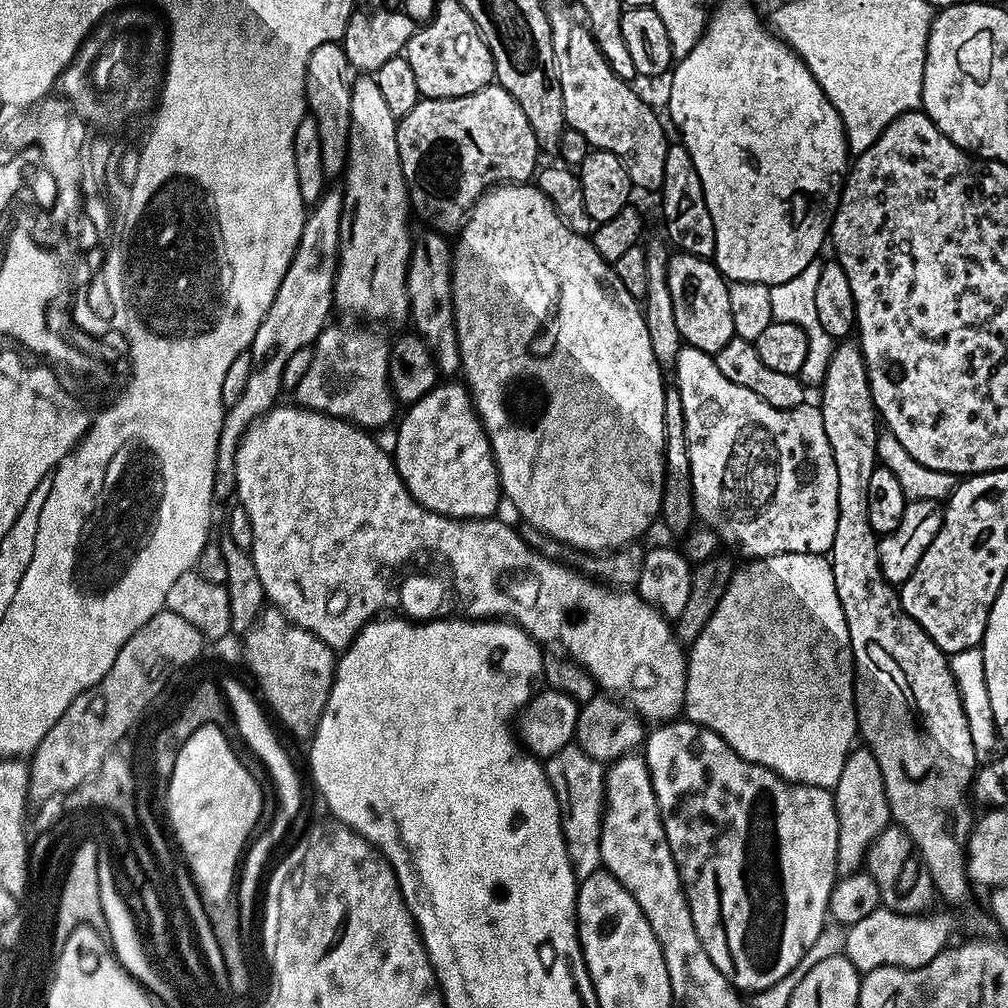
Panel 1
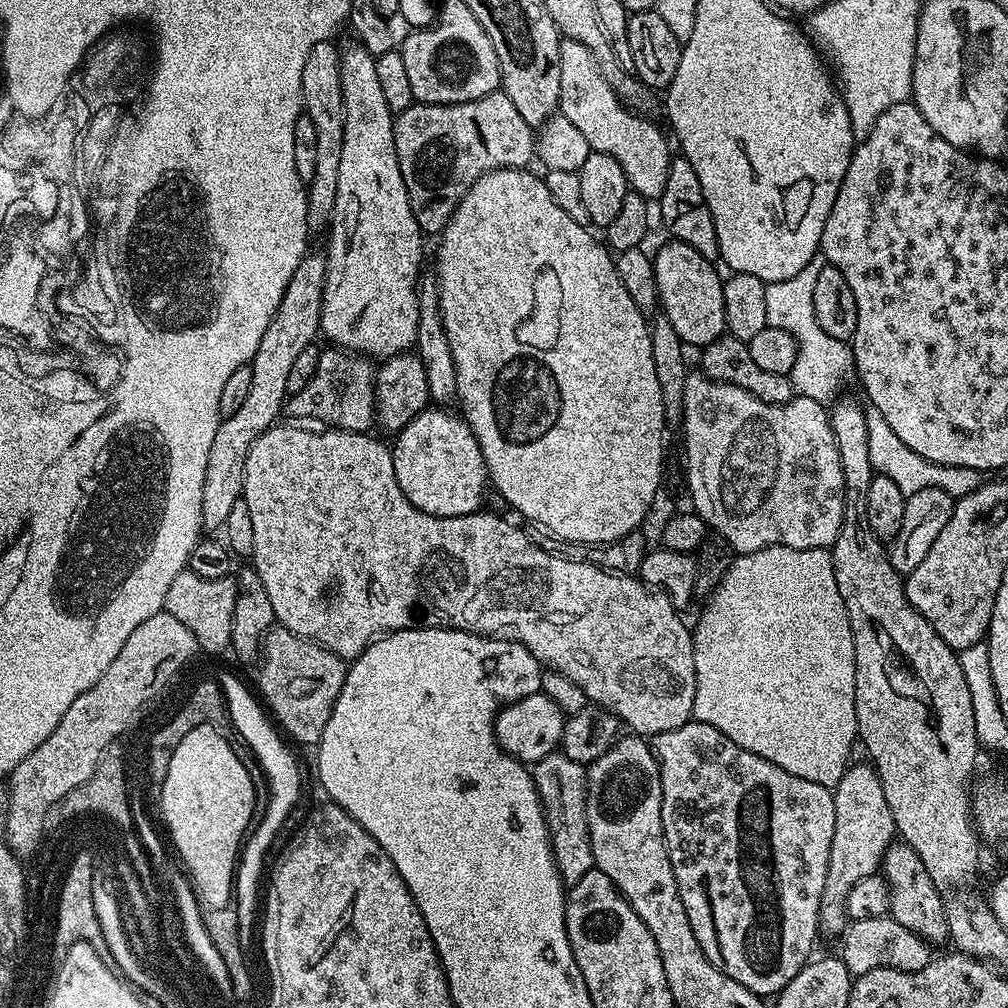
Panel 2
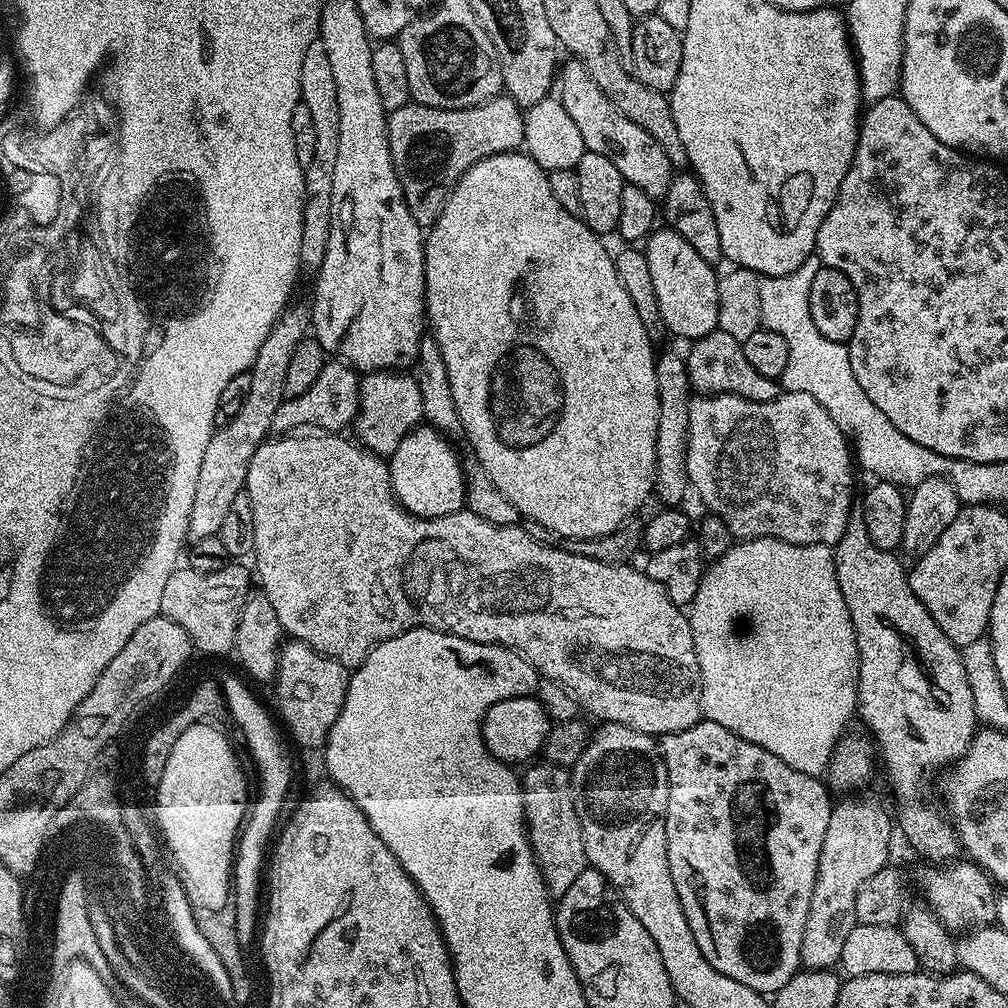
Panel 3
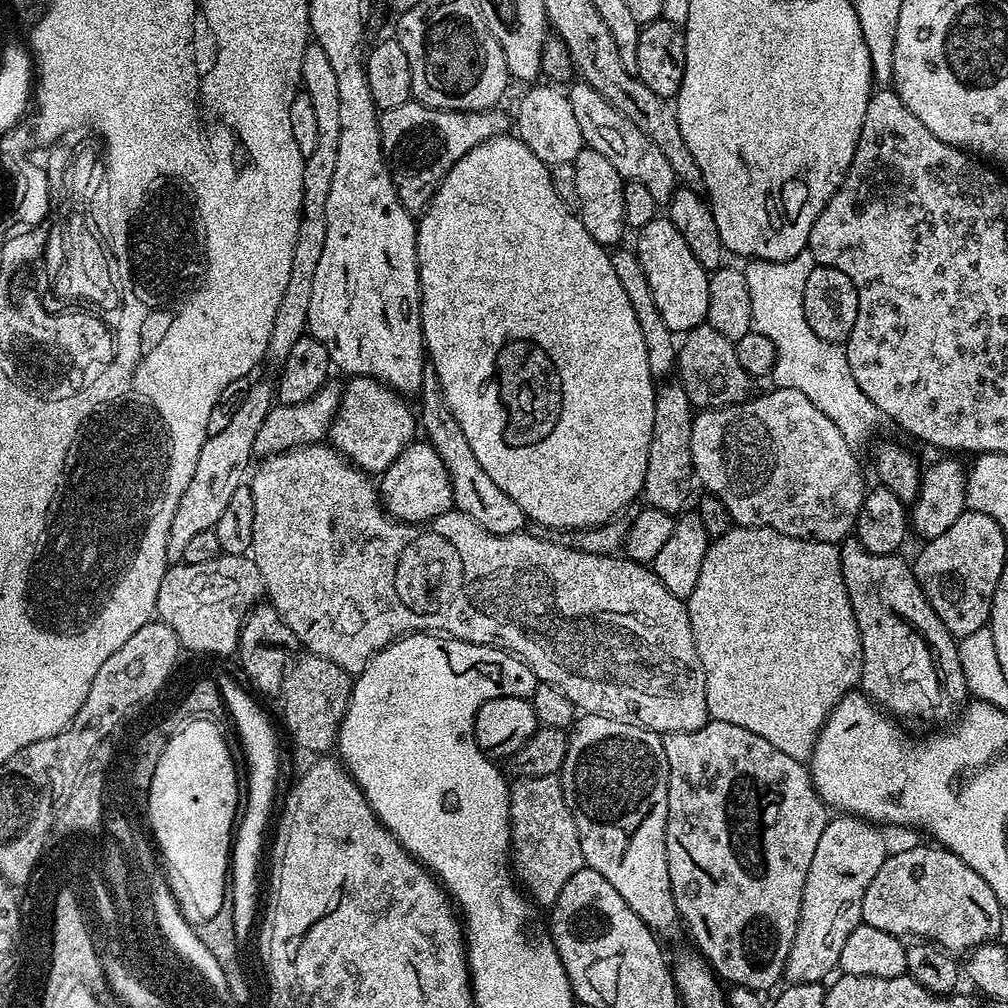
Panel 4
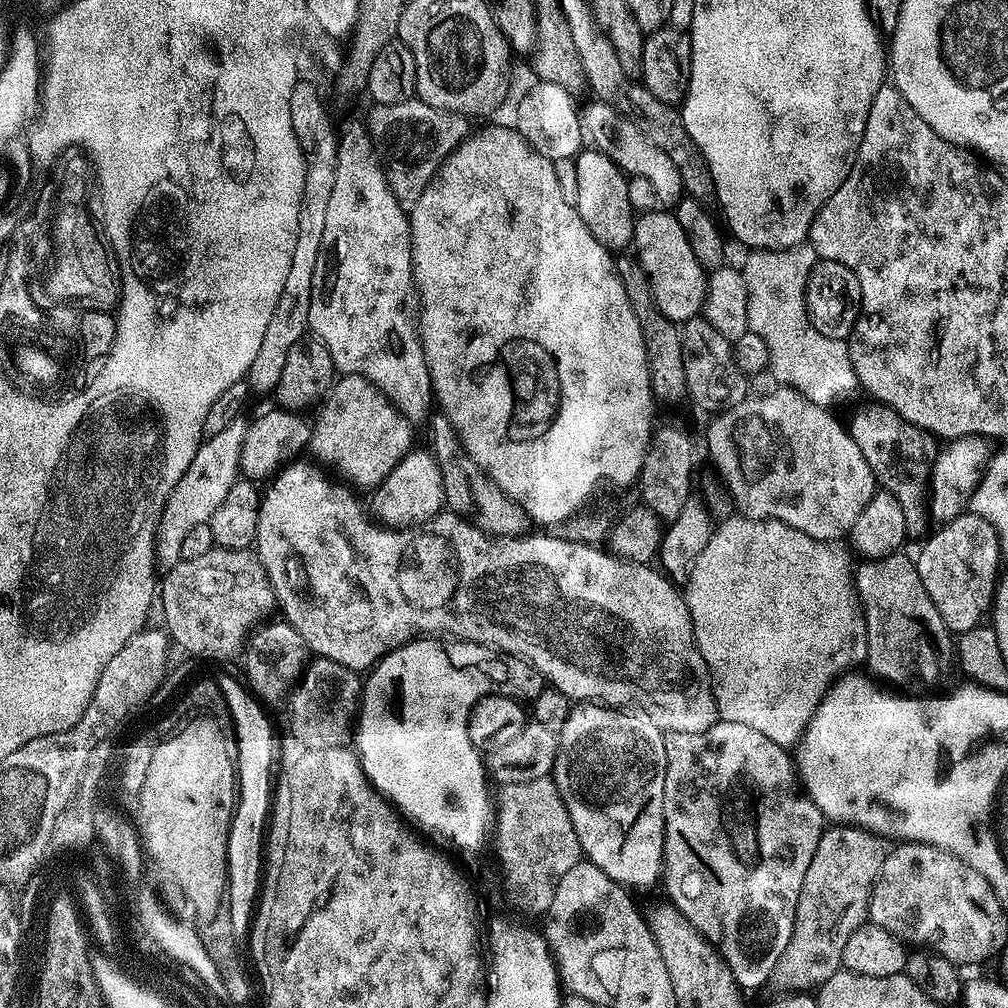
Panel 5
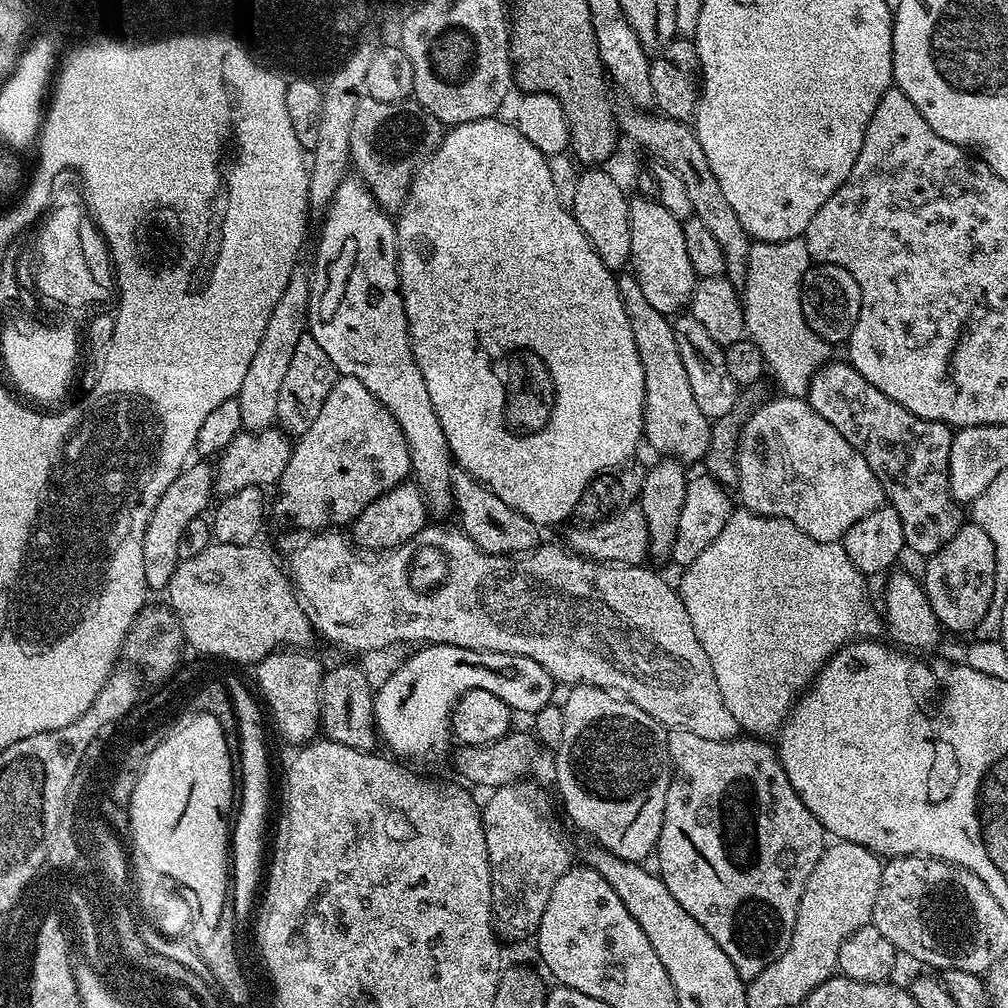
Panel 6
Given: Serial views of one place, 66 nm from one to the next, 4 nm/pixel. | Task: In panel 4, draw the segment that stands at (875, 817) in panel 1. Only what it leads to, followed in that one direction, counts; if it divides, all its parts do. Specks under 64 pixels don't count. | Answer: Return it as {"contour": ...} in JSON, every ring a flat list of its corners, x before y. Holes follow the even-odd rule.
{"contour":[[847,814,833,815,822,830,822,838,818,838,814,859,807,870,795,940,791,944,784,966,784,976,786,980,790,980,789,983,812,986,815,985,814,982,820,981,839,967,843,943,850,938,851,931,862,922,862,900,865,898,866,889,874,880,874,875,878,874,878,870,882,870,882,862,886,862,890,854,888,840,880,832,883,831,877,825]]}

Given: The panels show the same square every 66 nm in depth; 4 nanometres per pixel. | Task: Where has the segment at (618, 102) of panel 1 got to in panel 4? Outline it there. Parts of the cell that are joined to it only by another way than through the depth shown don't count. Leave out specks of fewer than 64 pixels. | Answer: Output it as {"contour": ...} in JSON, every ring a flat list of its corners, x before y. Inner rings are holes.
{"contour":[[585,82,576,83,571,85,572,89,567,89,566,95,573,107,575,121,578,122,585,145,598,150,598,154,603,154,625,181,642,182,642,186,654,194,657,205,667,205,676,193,678,181,665,155,626,115,606,102,594,87]]}

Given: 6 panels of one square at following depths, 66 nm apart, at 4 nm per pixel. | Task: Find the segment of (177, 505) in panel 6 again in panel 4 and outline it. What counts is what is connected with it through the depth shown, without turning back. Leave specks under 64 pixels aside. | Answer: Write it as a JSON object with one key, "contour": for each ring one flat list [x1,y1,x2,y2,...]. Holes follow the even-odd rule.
{"contour":[[253,383,240,405,236,407,236,413,230,418,226,430,221,430,220,433,209,436,204,441,202,450,198,454,198,466,194,466,194,476,190,478,190,482,174,510,174,518,170,522,169,561,179,561,183,557,180,555,195,542,196,536,202,535,203,532,208,534,213,531,219,516,229,505,234,490,238,489,245,479,244,467,247,466,248,459,253,459,252,447,256,431,258,426,262,426,266,414,273,407,273,385,271,383,269,385]]}

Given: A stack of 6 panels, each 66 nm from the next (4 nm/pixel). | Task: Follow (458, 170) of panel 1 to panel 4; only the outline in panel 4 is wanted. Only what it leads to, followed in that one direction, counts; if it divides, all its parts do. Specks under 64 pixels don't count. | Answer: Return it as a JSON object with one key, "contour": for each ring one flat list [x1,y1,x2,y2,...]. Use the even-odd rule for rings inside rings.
{"contour":[[409,102,380,112,380,145,396,193,405,210,419,214,428,206,444,175,474,146,492,136,507,133,510,120,500,110,487,112,451,112]]}

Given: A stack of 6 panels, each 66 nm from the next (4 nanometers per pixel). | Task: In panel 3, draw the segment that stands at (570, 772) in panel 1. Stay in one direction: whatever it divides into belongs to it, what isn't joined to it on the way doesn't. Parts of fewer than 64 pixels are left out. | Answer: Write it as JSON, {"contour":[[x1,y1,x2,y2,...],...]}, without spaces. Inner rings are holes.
{"contour":[[536,762,523,769,522,783,528,822,528,839,532,842,532,853,536,856,536,864,540,868,540,873,543,876,548,876,545,884,548,887,549,895,558,898,570,888,571,883,588,867,586,846,582,842,582,830,572,801,572,777,565,765]]}

